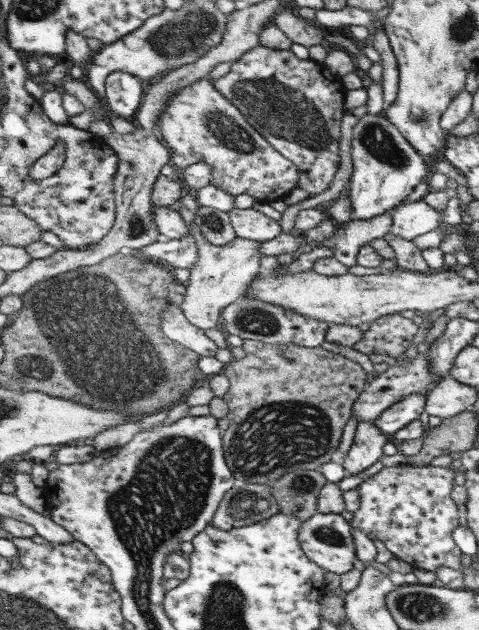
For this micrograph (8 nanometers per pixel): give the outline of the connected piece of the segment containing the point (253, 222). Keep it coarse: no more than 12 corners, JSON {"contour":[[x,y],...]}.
{"contour":[[253,208],[229,212],[237,236],[259,242],[282,233],[280,223]]}

